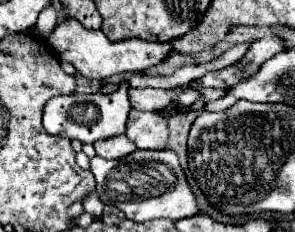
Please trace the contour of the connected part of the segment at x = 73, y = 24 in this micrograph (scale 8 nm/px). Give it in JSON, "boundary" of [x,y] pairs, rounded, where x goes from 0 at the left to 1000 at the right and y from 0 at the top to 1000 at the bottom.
{"boundary":[[[224,82],[210,108],[197,108],[163,159],[163,194],[190,220],[203,263],[244,272],[264,315],[298,341],[359,341],[400,315],[488,315],[556,272],[563,246],[583,228],[583,185],[515,185],[481,168],[420,168],[373,185],[346,134],[292,125],[258,82]]]}

